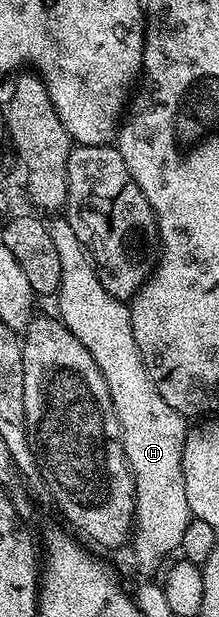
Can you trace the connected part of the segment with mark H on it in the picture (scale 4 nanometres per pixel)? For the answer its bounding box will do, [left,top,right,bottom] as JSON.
[48,218,193,578]

